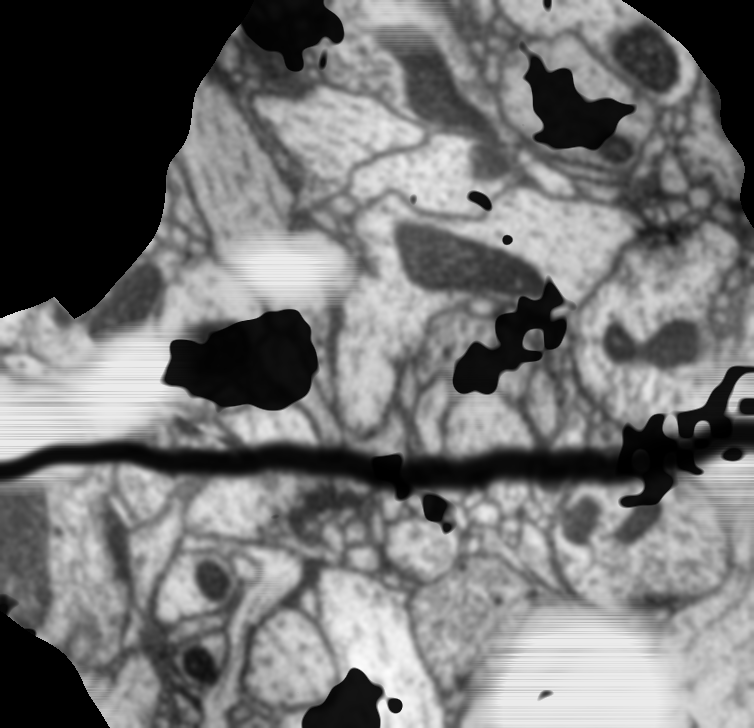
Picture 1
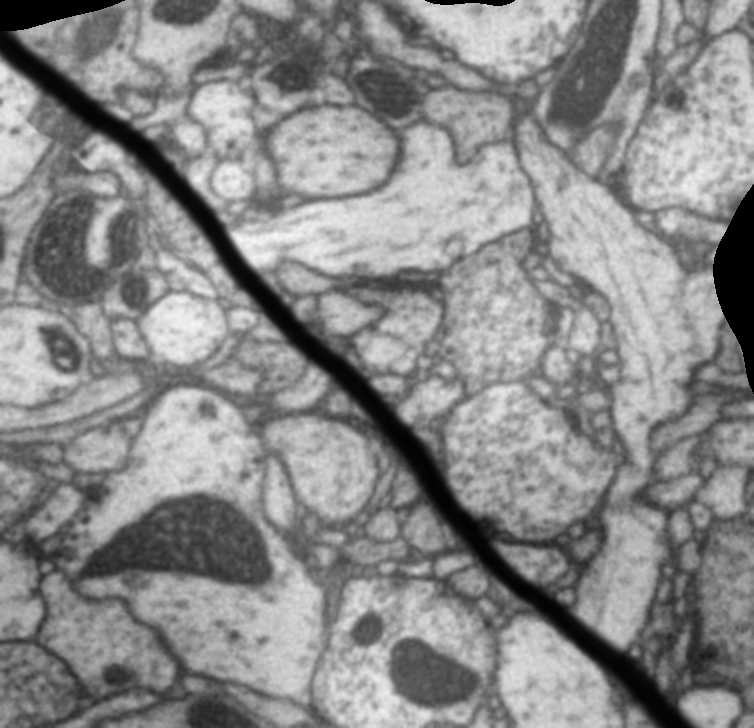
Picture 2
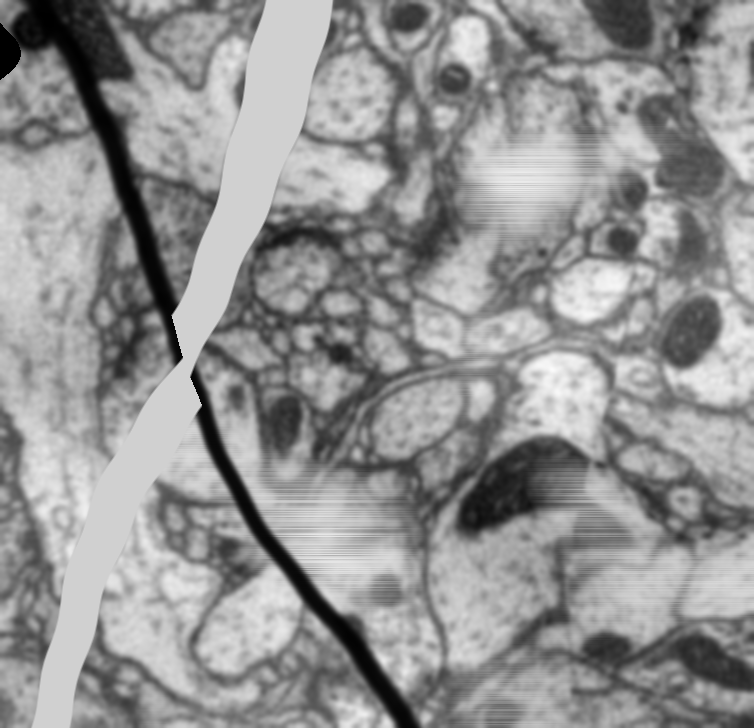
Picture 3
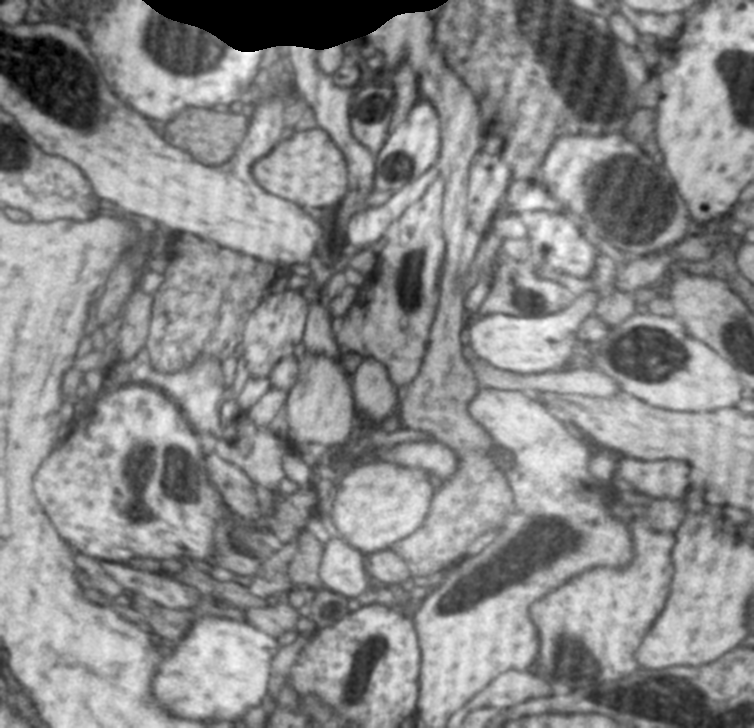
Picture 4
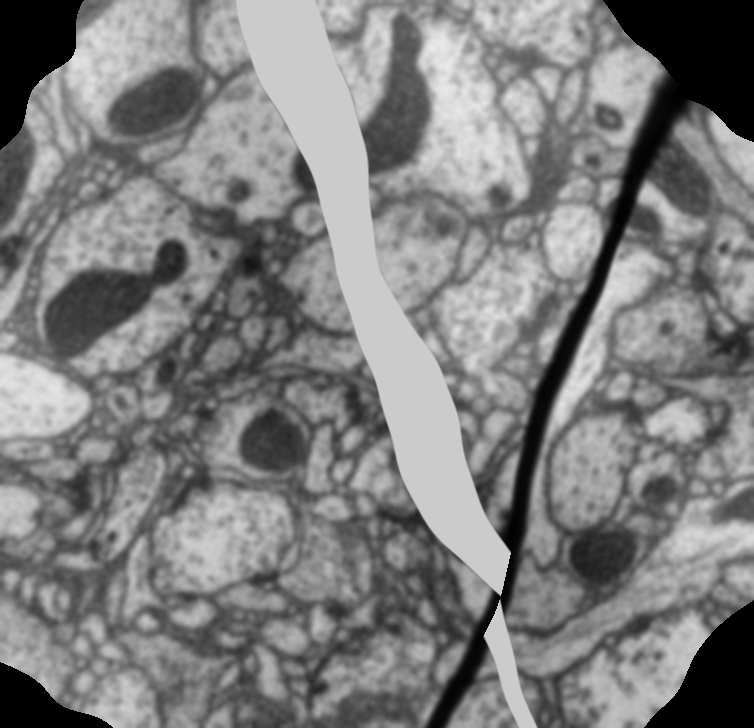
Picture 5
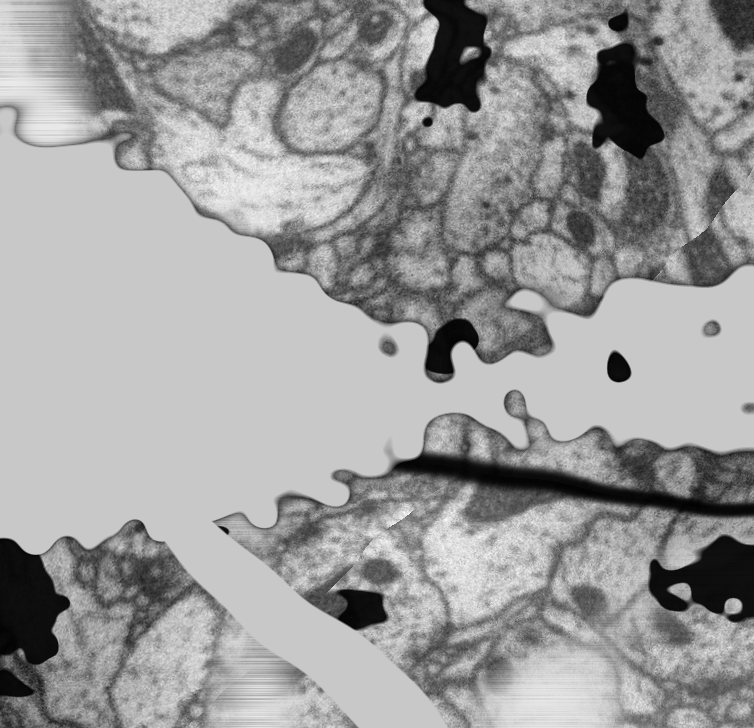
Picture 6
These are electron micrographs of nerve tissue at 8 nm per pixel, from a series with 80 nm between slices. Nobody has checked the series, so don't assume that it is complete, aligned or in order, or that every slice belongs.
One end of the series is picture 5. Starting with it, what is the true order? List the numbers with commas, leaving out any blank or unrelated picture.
5, 2, 6, 3, 1, 4

